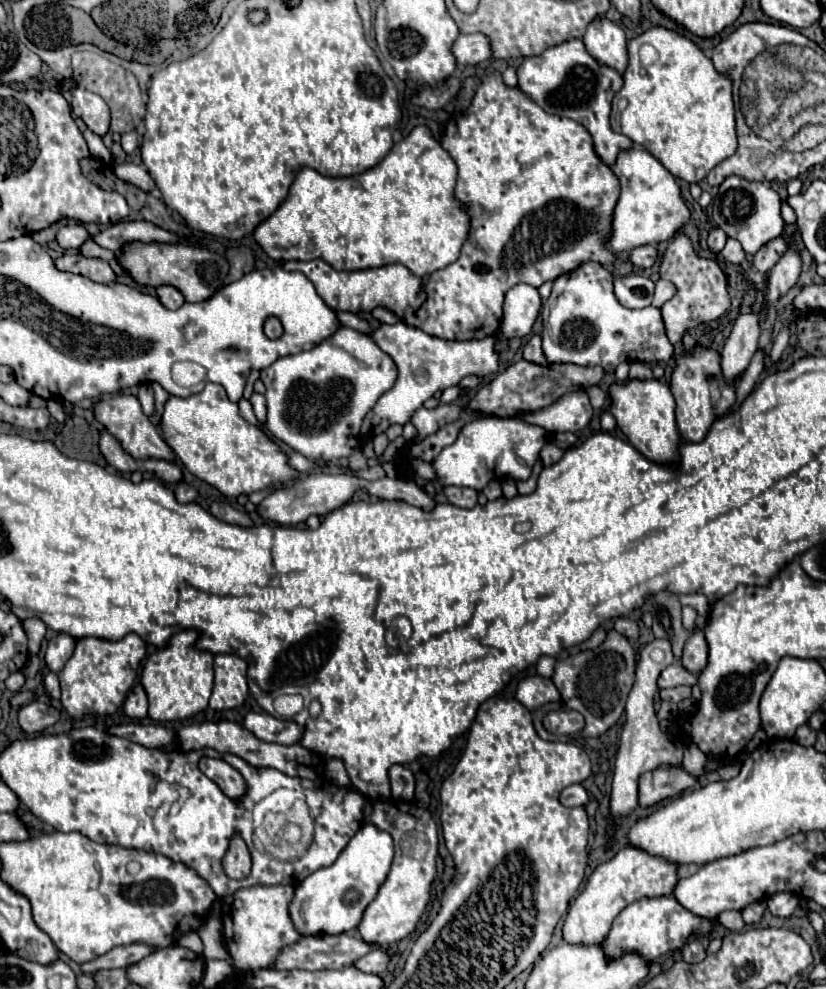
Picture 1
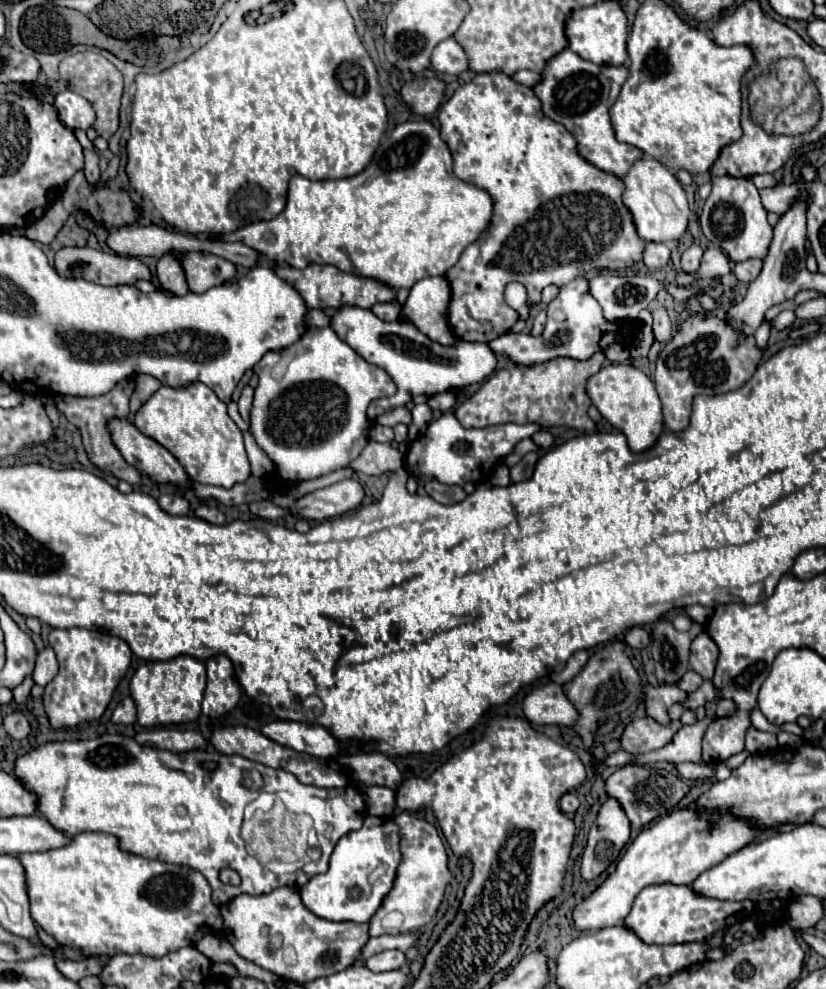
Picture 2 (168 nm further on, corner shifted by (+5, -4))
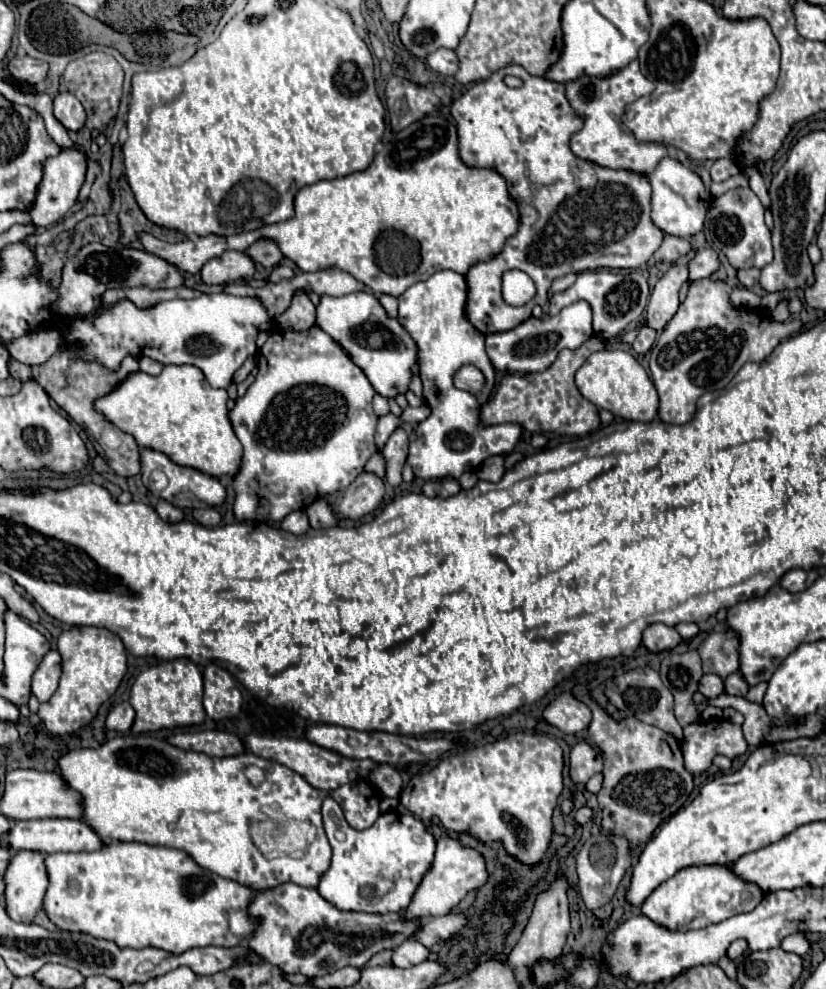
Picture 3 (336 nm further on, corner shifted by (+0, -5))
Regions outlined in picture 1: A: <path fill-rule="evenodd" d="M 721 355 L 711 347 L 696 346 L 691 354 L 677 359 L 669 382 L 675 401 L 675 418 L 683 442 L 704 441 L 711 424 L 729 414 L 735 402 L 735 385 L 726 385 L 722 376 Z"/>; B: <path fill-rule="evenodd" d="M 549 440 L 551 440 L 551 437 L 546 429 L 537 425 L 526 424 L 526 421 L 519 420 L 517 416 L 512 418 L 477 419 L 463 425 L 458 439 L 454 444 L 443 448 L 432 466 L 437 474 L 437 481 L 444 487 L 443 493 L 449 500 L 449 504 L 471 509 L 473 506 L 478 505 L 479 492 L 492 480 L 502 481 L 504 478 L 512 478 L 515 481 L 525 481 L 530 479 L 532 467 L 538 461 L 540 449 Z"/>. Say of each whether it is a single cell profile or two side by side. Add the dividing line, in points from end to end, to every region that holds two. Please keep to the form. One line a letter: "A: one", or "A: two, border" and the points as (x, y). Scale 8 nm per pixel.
A: one
B: two, border (444, 487), (447, 485), (469, 487), (478, 493)

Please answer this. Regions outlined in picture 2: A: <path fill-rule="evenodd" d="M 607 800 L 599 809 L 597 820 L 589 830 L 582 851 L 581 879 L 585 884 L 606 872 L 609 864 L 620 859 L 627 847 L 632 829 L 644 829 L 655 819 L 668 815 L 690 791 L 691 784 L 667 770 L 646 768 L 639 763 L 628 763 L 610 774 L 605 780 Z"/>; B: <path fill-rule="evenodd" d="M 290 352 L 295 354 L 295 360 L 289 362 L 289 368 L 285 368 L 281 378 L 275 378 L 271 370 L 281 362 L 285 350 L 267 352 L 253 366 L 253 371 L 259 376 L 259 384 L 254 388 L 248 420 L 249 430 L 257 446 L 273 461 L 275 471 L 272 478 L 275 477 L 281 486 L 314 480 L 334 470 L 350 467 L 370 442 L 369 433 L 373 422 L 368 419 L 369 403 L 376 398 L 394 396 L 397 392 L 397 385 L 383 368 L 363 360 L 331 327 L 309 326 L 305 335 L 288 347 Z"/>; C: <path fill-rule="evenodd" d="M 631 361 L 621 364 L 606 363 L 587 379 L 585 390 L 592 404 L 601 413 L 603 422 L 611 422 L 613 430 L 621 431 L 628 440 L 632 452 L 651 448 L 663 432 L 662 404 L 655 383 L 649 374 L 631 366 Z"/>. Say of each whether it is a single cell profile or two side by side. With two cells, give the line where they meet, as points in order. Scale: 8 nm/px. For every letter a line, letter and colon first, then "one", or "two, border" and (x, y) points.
A: two, border (608, 798), (612, 797), (619, 804), (631, 829)
B: one
C: one

